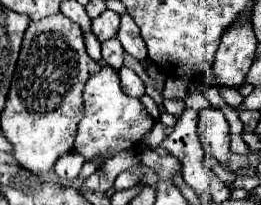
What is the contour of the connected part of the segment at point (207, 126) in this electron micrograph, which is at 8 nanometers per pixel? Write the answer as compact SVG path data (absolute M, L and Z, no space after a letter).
M208 107L200 113L198 133L206 153L210 153L218 163L228 165L230 159L230 133L228 123L218 107Z

